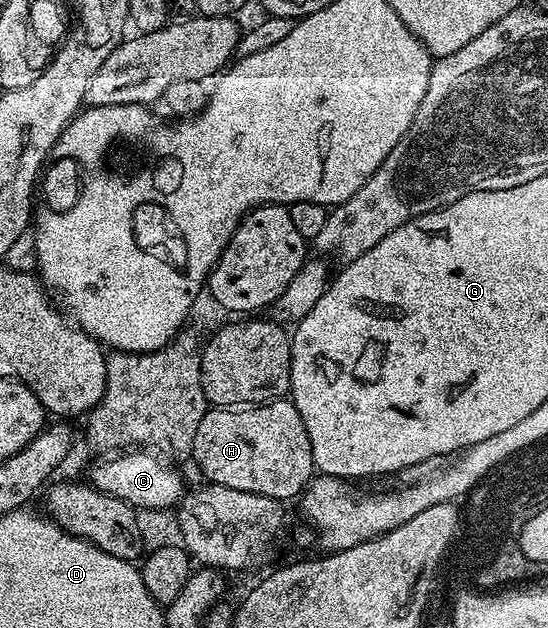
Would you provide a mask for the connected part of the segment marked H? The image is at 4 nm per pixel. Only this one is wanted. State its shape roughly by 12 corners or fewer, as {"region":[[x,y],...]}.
{"region":[[289,400],[207,409],[207,483],[297,499],[316,474]]}

